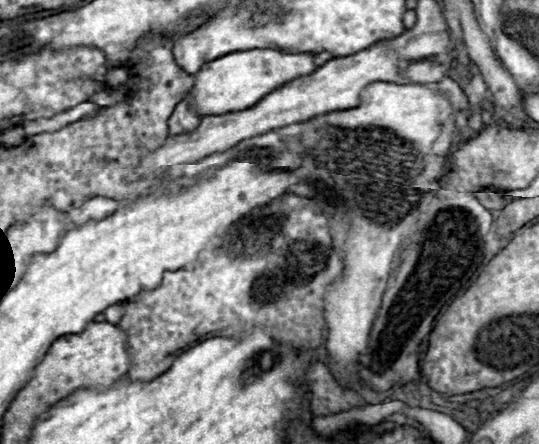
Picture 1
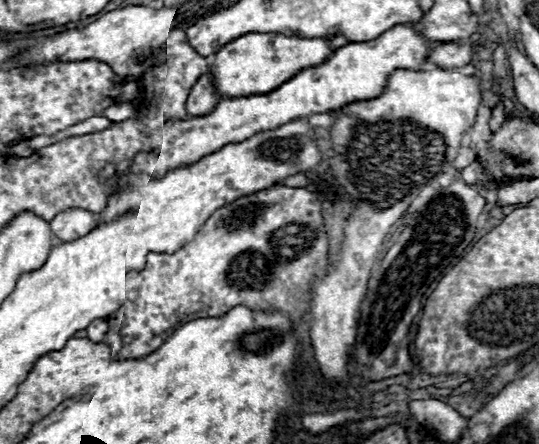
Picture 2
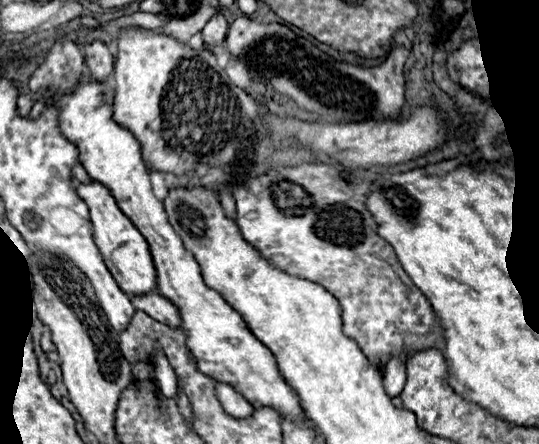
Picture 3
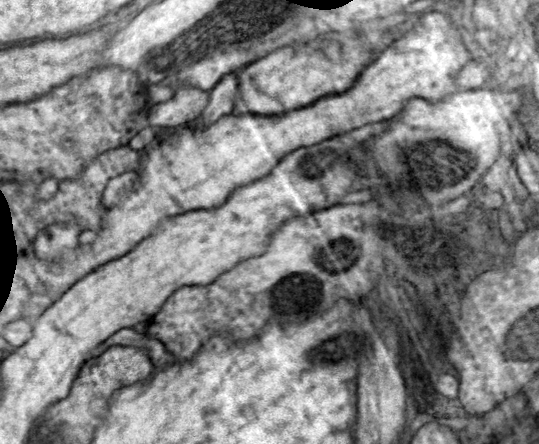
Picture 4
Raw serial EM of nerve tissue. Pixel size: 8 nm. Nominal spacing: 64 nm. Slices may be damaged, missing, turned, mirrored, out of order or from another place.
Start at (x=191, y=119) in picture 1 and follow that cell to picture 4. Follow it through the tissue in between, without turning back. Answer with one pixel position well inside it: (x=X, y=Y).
(x=223, y=99)

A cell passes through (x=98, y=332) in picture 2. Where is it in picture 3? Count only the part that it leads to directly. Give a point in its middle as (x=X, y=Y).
(x=395, y=377)

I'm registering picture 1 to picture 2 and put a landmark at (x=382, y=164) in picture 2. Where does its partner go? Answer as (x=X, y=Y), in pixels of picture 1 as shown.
(x=360, y=171)

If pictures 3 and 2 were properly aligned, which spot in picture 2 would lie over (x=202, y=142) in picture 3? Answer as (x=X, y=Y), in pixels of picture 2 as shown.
(x=369, y=163)

